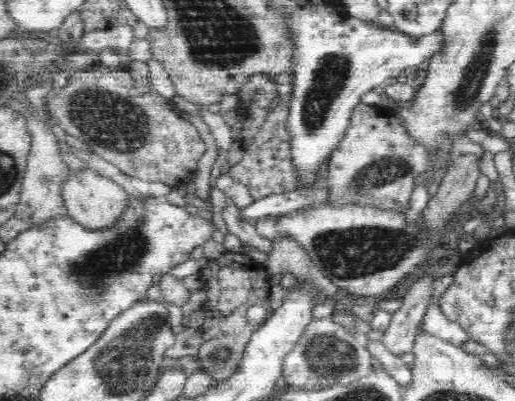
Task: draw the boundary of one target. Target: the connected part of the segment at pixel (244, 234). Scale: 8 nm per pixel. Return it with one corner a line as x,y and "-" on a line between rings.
236,205
225,206
221,210
221,217
225,221
229,233
238,236
242,243
252,245
255,249
269,254
272,249
272,239
255,232
253,226
242,219
240,209

